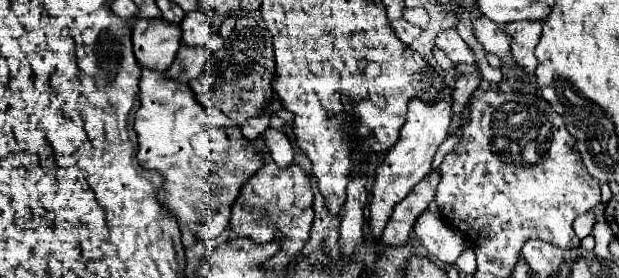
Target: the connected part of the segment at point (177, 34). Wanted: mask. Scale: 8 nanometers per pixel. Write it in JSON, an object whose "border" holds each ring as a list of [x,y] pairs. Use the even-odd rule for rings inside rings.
{"border":[[[142,18],[132,26],[132,42],[140,66],[166,70],[182,44],[182,28],[164,18]]]}

